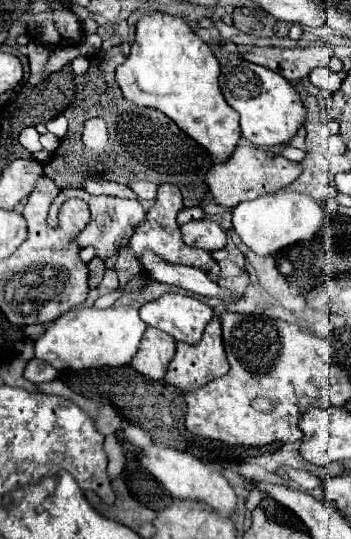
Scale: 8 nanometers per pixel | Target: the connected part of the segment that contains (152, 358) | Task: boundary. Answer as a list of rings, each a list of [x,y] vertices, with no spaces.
[[[147,327],[131,367],[149,379],[163,379],[167,365],[175,357],[175,339],[155,327]]]

